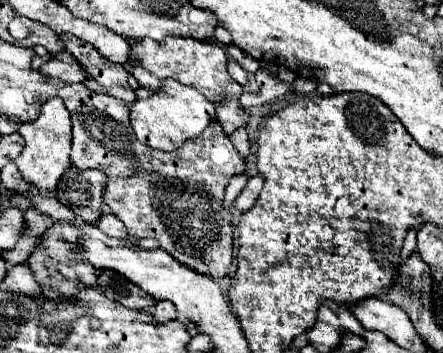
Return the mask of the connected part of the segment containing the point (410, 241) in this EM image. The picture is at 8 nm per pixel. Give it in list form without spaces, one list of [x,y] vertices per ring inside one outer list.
[[[415,228],[407,230],[405,242],[403,242],[403,248],[401,248],[401,256],[403,256],[403,258],[407,258],[407,256],[411,256],[411,254],[415,252],[415,234],[417,234]]]

